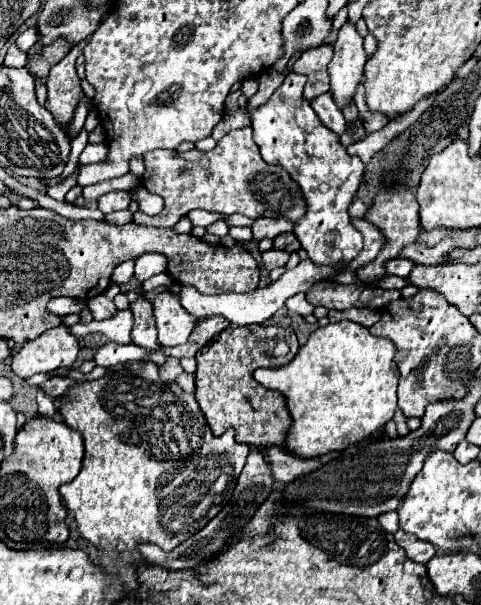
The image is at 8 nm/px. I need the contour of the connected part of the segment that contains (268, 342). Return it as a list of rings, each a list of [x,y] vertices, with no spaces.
[[[252,324],[252,326],[226,328],[204,350],[200,350],[196,354],[198,370],[196,370],[196,392],[194,394],[196,394],[196,400],[202,408],[214,436],[222,436],[228,428],[234,428],[236,440],[240,444],[268,448],[268,446],[282,446],[286,442],[288,430],[292,426],[292,416],[288,412],[286,398],[280,392],[274,392],[274,390],[260,386],[258,382],[254,382],[254,376],[252,376],[254,370],[260,366],[264,366],[264,368],[278,368],[280,366],[280,362],[274,360],[272,352],[274,352],[274,346],[278,344],[278,340],[284,340],[284,336],[286,336],[286,330],[280,326]]]

